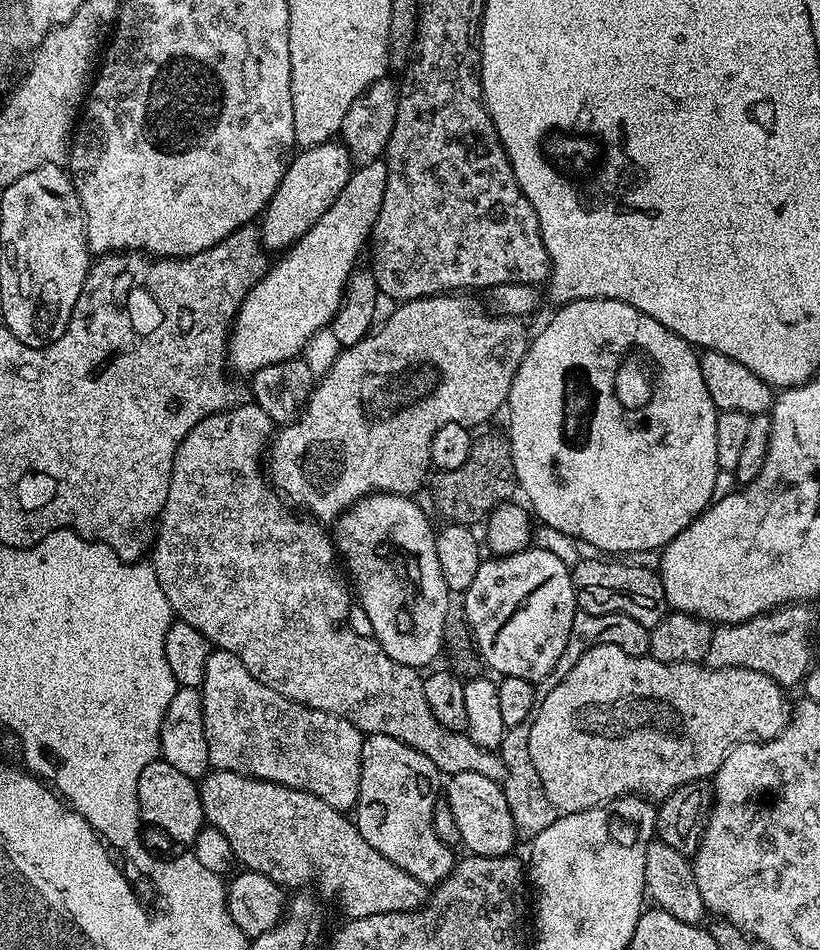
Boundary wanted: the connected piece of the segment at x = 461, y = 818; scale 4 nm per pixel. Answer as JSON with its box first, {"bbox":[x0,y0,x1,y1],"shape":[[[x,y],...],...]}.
{"bbox":[442,774,518,856],"shape":[[[454,774],[448,776],[442,788],[443,799],[450,802],[450,810],[462,833],[461,845],[474,856],[506,856],[518,843],[514,818],[506,806],[503,787],[486,774]]]}

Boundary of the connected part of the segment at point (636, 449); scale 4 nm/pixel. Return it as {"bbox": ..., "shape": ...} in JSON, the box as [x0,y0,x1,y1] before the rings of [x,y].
{"bbox":[506,300,722,554],"shape":[[[569,300],[568,303],[559,305],[555,309],[556,313],[548,320],[548,325],[541,330],[540,333],[531,337],[528,352],[522,358],[522,362],[518,366],[518,370],[514,374],[514,382],[510,386],[510,394],[506,405],[506,413],[508,412],[508,429],[506,435],[508,445],[512,451],[514,458],[514,470],[516,471],[516,483],[519,491],[524,492],[523,499],[526,501],[527,507],[534,513],[535,519],[540,520],[548,528],[553,528],[556,532],[561,532],[564,536],[573,536],[576,540],[581,540],[584,544],[589,544],[592,548],[597,548],[600,554],[616,554],[612,552],[652,552],[663,550],[668,543],[678,534],[682,534],[682,530],[686,530],[686,526],[690,526],[690,522],[694,522],[694,518],[698,518],[704,513],[704,509],[712,503],[716,492],[716,479],[722,476],[720,467],[718,466],[718,426],[716,425],[717,407],[710,398],[710,390],[706,390],[706,381],[702,379],[702,370],[700,369],[700,357],[697,349],[691,344],[687,344],[678,334],[671,332],[666,326],[662,326],[662,322],[658,322],[654,318],[650,318],[646,314],[642,314],[642,310],[638,310],[634,306],[630,306],[626,302],[618,302],[617,300]]]}

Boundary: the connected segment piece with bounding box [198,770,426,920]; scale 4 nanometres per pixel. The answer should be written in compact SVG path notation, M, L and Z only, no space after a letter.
M223 770L209 771L199 781L198 787L205 821L226 836L235 859L240 864L244 863L241 865L247 871L262 874L285 890L304 890L307 884L316 884L315 891L321 897L333 896L340 900L345 917L353 920L366 918L370 914L414 912L423 905L426 899L425 884L406 874L406 870L398 870L390 858L382 858L382 854L378 854L378 850L374 850L374 846L362 838L355 823L322 798L269 780L256 780L253 776Z

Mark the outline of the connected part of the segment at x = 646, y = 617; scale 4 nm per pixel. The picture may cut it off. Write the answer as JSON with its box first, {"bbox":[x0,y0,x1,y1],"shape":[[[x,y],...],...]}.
{"bbox":[572,558,669,626],"shape":[[[612,558],[584,560],[572,568],[572,585],[577,605],[590,614],[626,614],[649,626],[656,624],[669,611],[668,599],[659,575],[636,564],[615,564]]]}

